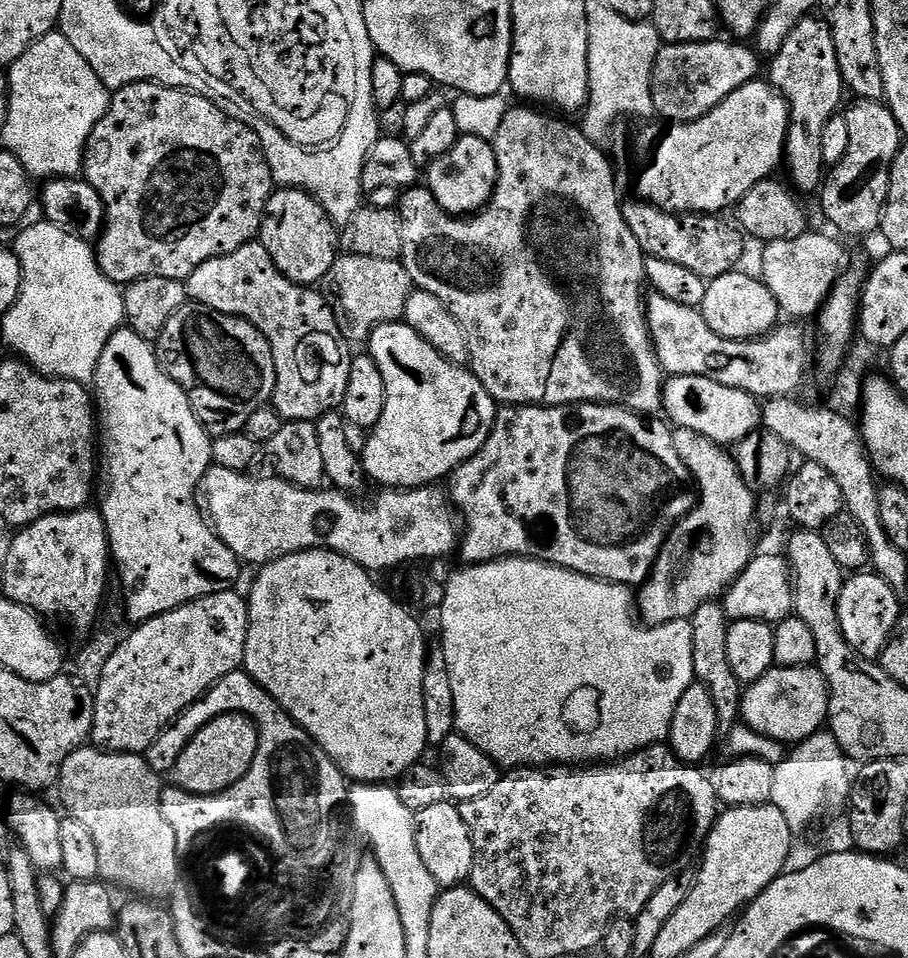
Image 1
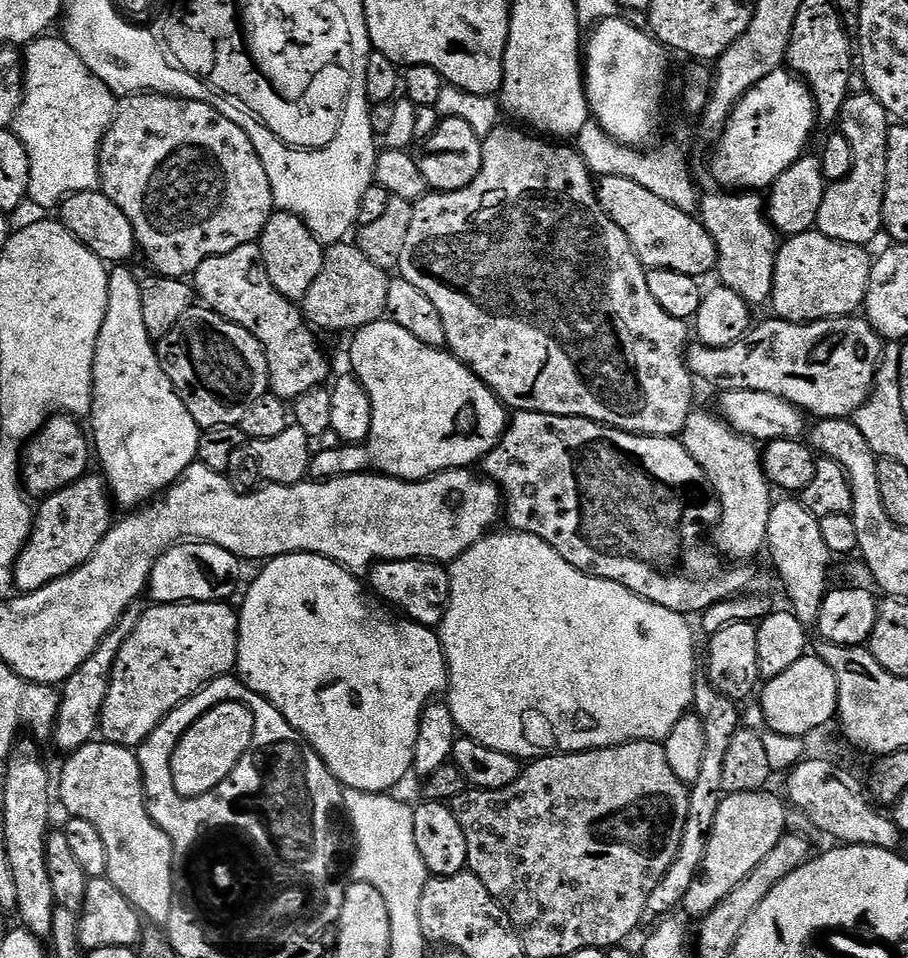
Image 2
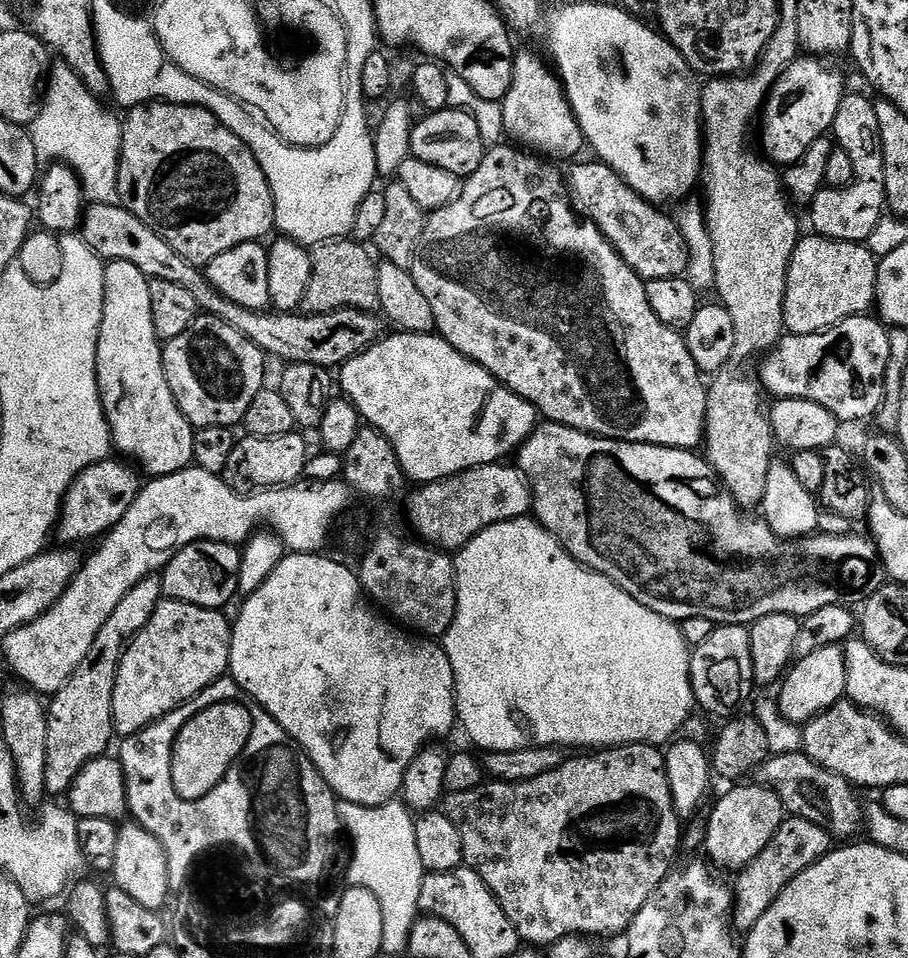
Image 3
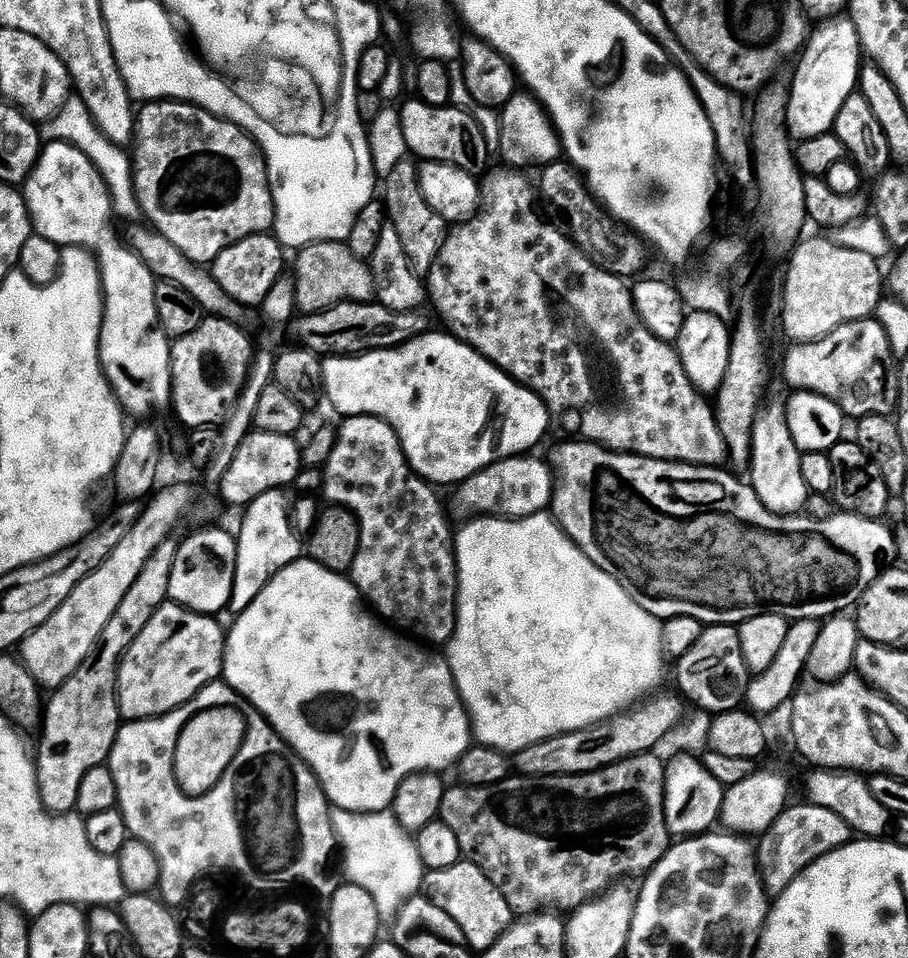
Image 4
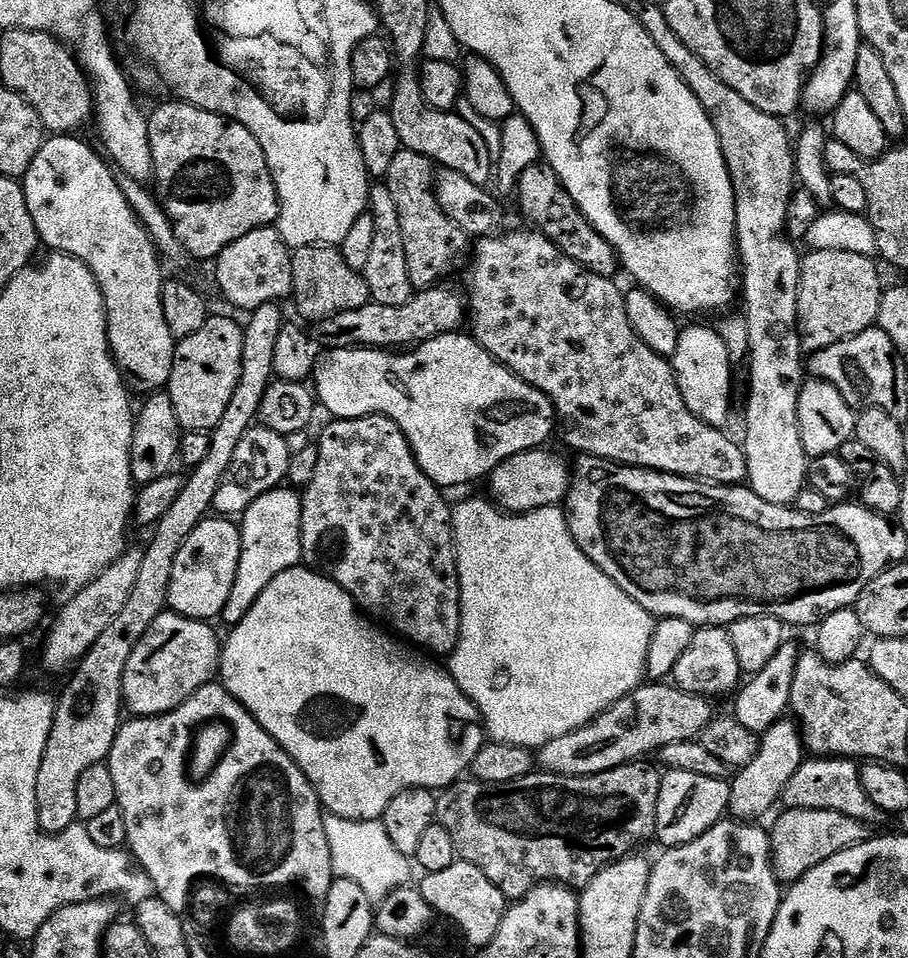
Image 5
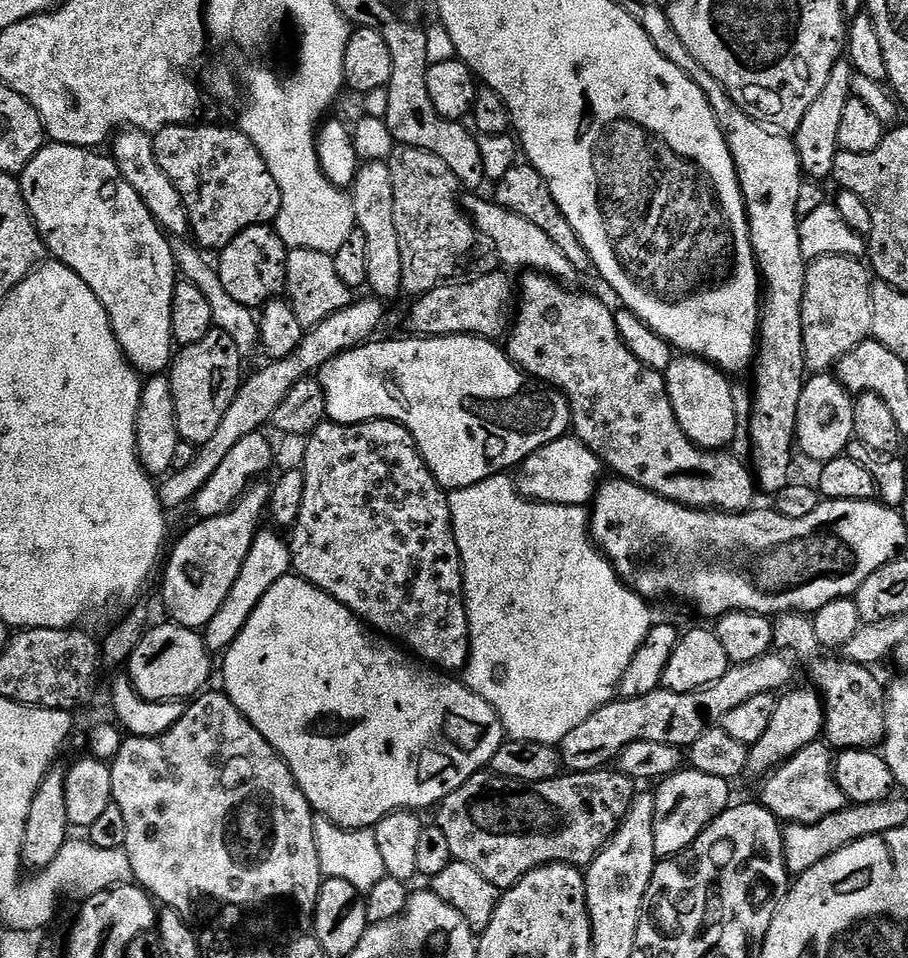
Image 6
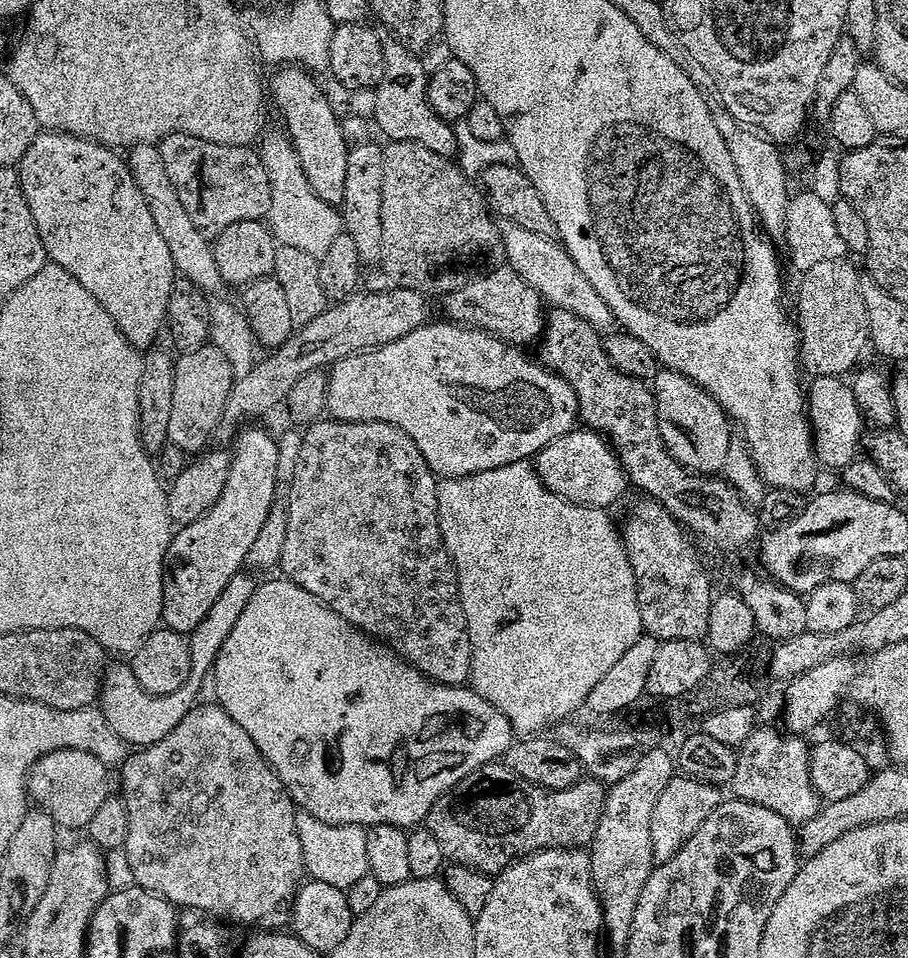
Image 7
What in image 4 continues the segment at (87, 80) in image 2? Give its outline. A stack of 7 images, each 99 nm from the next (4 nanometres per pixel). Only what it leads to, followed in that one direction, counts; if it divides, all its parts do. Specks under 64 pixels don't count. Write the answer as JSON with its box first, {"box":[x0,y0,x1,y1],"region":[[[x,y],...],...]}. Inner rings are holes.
{"box":[42,98,141,222],"region":[[[69,98],[61,105],[59,112],[43,125],[42,136],[45,141],[72,144],[82,150],[82,154],[86,154],[86,158],[90,158],[92,165],[100,171],[104,185],[108,187],[108,199],[112,201],[115,215],[119,219],[121,216],[122,219],[128,220],[127,222],[141,219],[140,204],[136,201],[136,188],[132,184],[132,161],[129,153],[121,145],[112,144],[106,134],[102,134],[90,110],[79,98]]]}

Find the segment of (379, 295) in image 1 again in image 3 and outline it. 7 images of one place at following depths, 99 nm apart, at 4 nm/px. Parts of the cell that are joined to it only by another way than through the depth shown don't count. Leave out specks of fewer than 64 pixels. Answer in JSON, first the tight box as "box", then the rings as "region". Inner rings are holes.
{"box":[303,238,380,316],"region":[[[351,238],[343,240],[327,240],[325,244],[317,244],[311,249],[312,273],[310,274],[310,286],[306,286],[303,311],[309,316],[326,314],[339,308],[357,308],[363,312],[375,313],[380,306],[378,298],[378,274],[376,273],[377,261],[372,261],[373,253],[365,245],[357,244]]]}

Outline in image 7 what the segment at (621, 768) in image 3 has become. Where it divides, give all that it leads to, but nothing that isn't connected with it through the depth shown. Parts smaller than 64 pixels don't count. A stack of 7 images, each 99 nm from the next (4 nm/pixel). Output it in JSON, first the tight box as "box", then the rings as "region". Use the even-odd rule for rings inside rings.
{"box":[426,762,605,878],"region":[[[497,762],[471,772],[449,795],[434,802],[426,826],[442,845],[445,861],[473,868],[495,878],[517,860],[525,860],[527,856],[542,852],[545,848],[587,849],[602,822],[605,799],[605,785],[594,779],[585,778],[570,790],[551,792],[518,778],[518,774]]]}

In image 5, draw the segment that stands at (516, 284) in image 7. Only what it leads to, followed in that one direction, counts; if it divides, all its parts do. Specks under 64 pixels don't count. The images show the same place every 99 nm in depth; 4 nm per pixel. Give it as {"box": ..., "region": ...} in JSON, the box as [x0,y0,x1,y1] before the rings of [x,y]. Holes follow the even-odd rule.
{"box":[314,286,466,350],"region":[[[433,286],[417,291],[410,298],[410,302],[402,306],[382,306],[370,302],[358,310],[346,310],[325,320],[317,320],[314,324],[315,343],[324,350],[333,348],[404,350],[451,332],[460,332],[463,324],[464,327],[466,324],[465,293],[444,287]]]}

